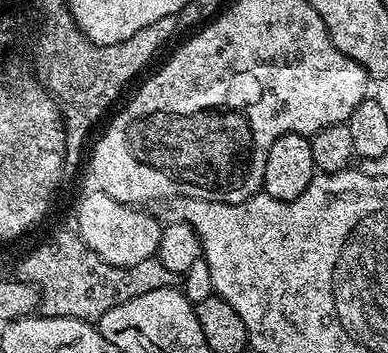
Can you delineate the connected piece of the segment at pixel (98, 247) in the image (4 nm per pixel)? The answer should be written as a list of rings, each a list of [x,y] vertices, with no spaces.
[[[99,190],[91,191],[81,198],[76,208],[74,227],[82,242],[86,242],[86,246],[90,246],[98,258],[114,266],[134,266],[138,262],[153,259],[160,245],[161,221],[143,212],[143,207],[123,204]]]

